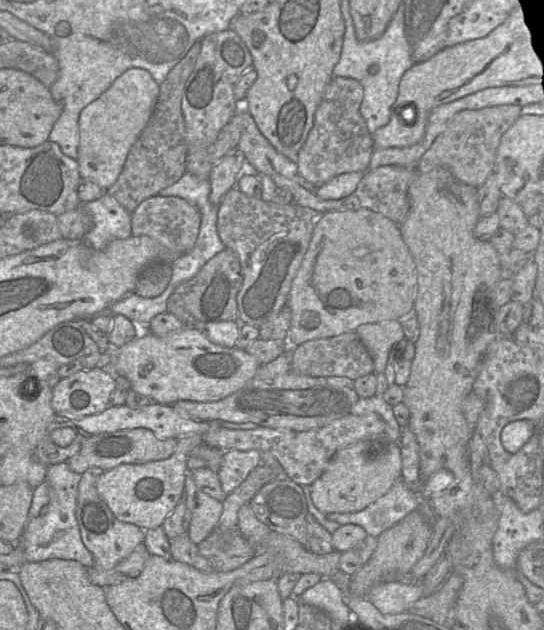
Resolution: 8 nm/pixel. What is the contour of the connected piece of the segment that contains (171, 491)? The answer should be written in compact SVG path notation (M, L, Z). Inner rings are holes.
M194 434L176 440L176 450L167 459L144 464L121 464L99 476L97 492L119 521L135 524L144 531L160 527L183 498L185 478L189 473L187 459L196 446L203 444L203 438Z

